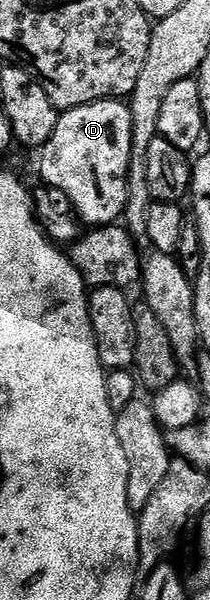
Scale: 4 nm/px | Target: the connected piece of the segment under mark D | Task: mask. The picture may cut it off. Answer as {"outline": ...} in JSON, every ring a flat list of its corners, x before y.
{"outline":[[124,100,96,101,66,109,58,116,51,139,39,151,41,177,45,185,55,187,71,199,78,217,89,227,111,225,122,220,127,207,129,190,129,164,133,158,133,120]]}

